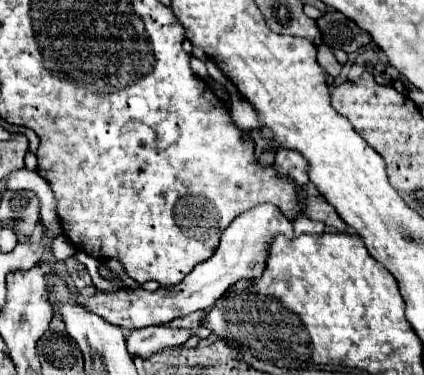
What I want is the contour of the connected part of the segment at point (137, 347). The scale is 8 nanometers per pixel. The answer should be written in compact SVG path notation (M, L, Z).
M158 326L158 328L140 328L130 332L130 338L126 340L126 346L130 346L130 354L140 358L150 358L152 354L170 348L170 346L182 346L192 336L186 328L170 328Z

